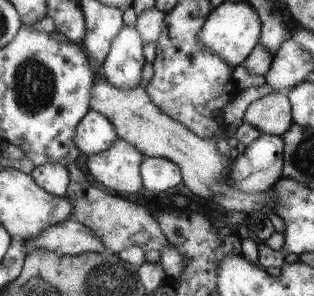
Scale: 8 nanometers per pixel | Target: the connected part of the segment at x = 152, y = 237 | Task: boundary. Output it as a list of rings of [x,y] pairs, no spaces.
[[[75,165],[68,167],[70,172],[70,185],[67,189],[67,197],[74,205],[74,211],[70,219],[78,221],[100,237],[107,251],[118,254],[130,246],[142,247],[144,251],[158,249],[164,251],[171,243],[168,243],[155,215],[139,202],[130,201],[128,197],[107,191],[102,187],[94,187],[88,179],[88,175]]]

